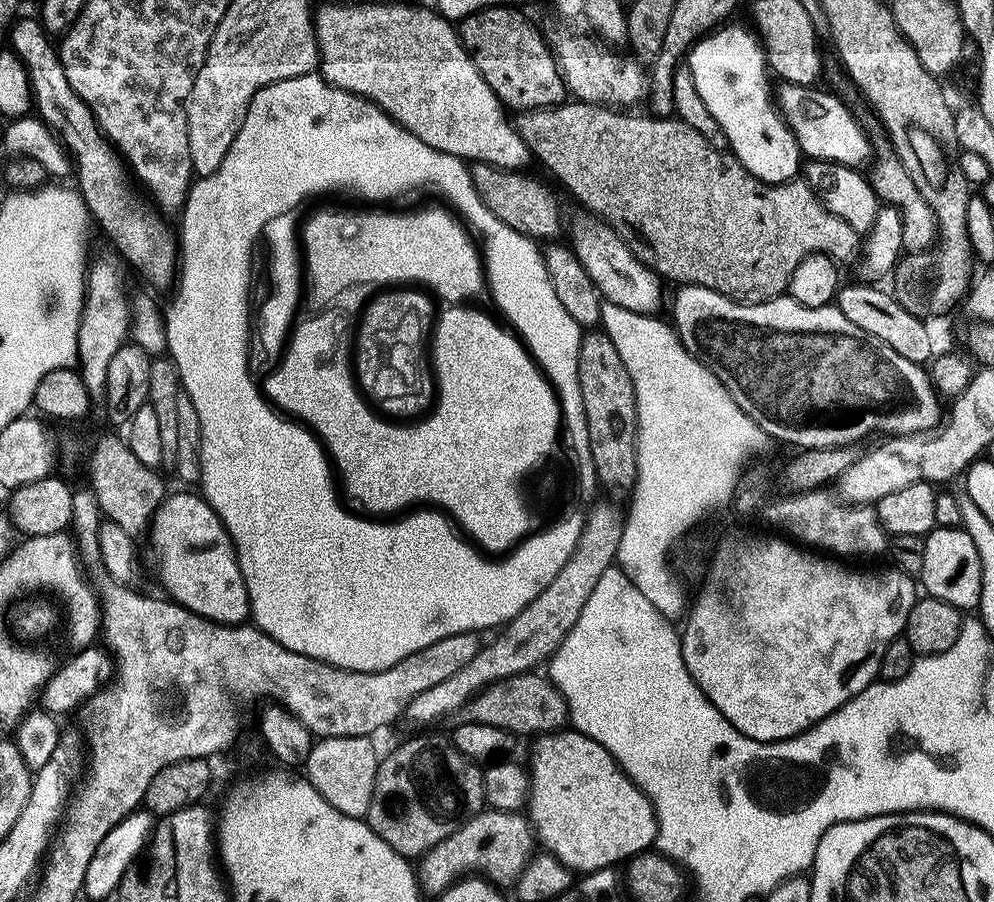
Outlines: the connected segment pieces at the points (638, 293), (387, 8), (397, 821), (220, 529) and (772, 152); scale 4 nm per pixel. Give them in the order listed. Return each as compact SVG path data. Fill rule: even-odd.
M587 218L576 228L572 236L571 247L576 257L582 262L586 274L598 286L605 301L616 304L634 314L653 316L657 315L660 303L664 300L664 288L661 277L652 269L646 267L629 250L628 243L619 236L613 228L596 218ZM661 284L661 285L660 285Z
M332 4L329 8L322 9L321 12L319 9L315 13L314 19L316 37L320 43L320 68L328 83L336 88L346 90L350 94L360 96L363 100L370 101L371 104L378 105L387 116L401 124L407 132L422 138L422 142L426 142L426 146L434 146L434 150L438 150L442 154L456 156L465 162L489 164L492 167L503 168L508 172L520 172L528 168L528 163L533 163L533 154L526 146L526 142L516 133L516 125L510 119L509 113L494 94L494 90L490 90L490 86L482 78L482 74L476 69L472 59L468 57L468 51L460 41L459 31L436 10L427 12L424 8L411 8L408 4Z
M447 735L420 736L381 759L366 822L386 846L416 862L485 808L484 768L452 747Z
M192 490L182 491L165 499L150 529L152 548L160 563L160 576L169 592L165 593L203 620L229 626L247 625L252 615L250 594L242 578L234 542L203 495Z
M729 26L703 37L692 48L686 64L694 74L694 86L698 86L702 102L706 102L718 126L722 126L729 149L738 162L762 182L789 184L801 175L802 153L774 99L774 88L772 92L768 81L768 54L755 33L748 33L740 26Z

